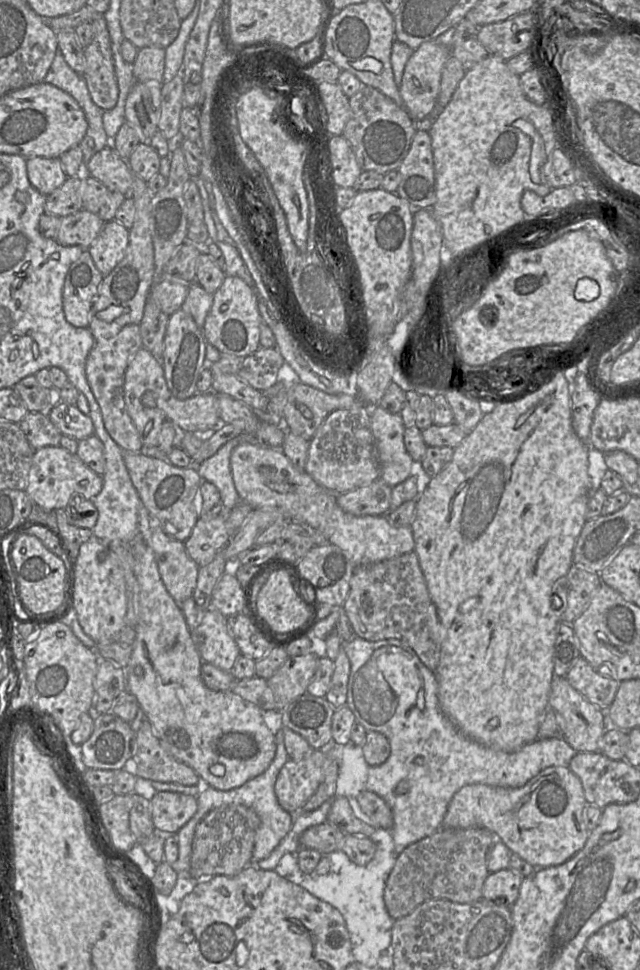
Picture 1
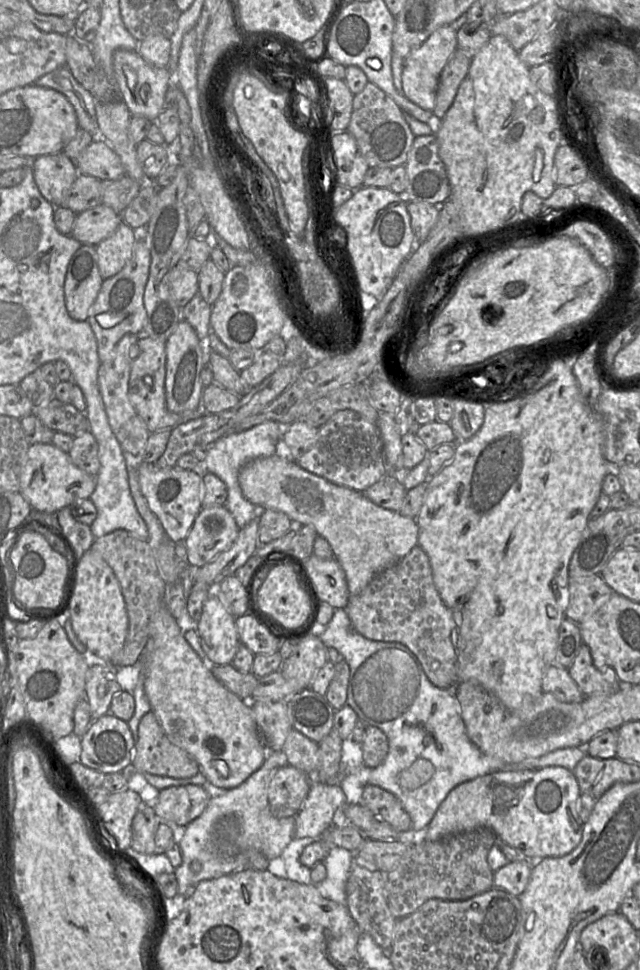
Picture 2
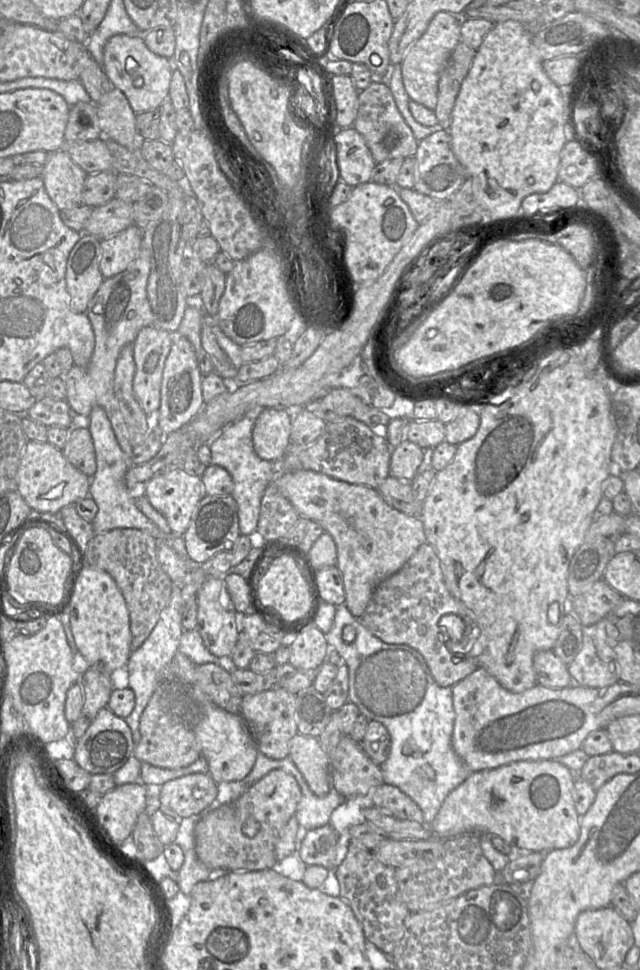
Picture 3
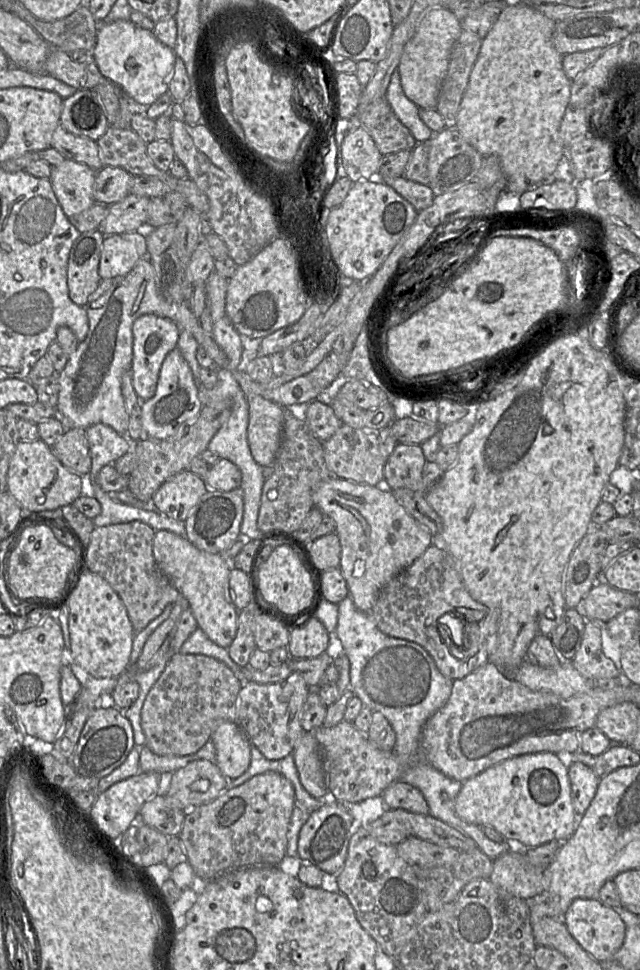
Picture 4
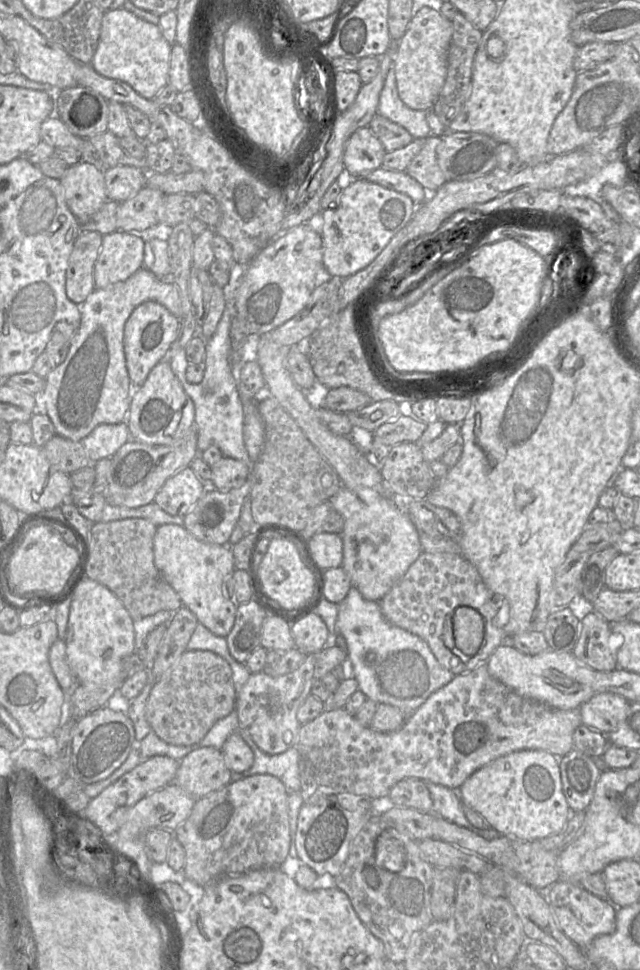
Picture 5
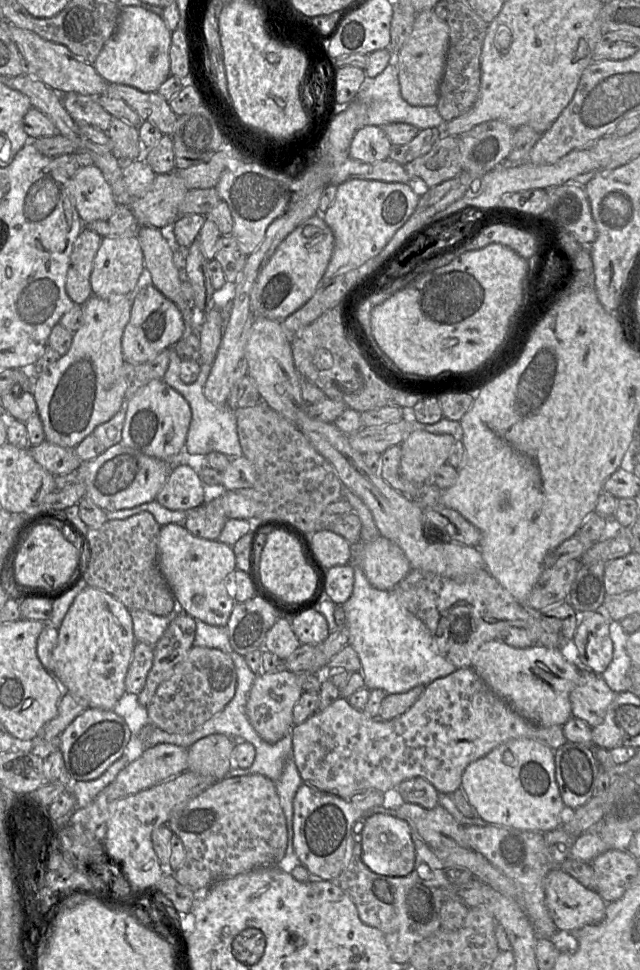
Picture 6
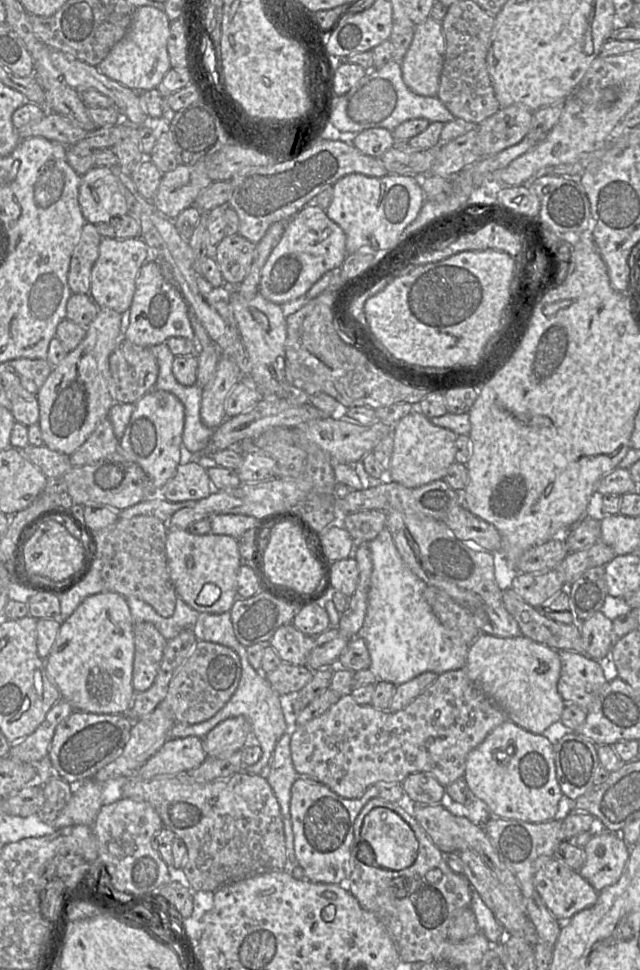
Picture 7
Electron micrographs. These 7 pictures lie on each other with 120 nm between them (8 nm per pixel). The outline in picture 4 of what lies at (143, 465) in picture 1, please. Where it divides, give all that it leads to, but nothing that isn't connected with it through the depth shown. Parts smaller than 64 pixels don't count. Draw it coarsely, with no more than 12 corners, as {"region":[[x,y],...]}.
{"region":[[184,470],[166,480],[151,503],[185,522],[206,492]]}

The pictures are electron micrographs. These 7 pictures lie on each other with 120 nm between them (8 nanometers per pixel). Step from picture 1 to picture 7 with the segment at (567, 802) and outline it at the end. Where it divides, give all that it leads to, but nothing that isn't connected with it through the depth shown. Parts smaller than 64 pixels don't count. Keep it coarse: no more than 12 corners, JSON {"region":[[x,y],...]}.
{"region":[[510,720],[466,758],[493,817],[559,817],[554,745]]}

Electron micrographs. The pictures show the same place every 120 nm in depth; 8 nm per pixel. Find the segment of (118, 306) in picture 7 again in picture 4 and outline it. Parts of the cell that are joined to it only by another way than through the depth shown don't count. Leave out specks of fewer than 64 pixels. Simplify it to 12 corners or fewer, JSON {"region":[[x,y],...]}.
{"region":[[145,231],[105,235],[100,278],[147,256]]}

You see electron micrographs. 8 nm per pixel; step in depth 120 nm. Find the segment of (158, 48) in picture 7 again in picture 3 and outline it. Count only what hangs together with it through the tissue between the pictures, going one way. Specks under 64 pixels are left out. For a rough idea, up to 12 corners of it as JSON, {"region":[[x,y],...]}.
{"region":[[117,34],[103,70],[135,113],[168,99],[172,60]]}

